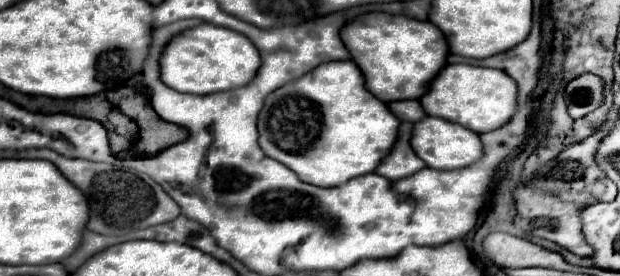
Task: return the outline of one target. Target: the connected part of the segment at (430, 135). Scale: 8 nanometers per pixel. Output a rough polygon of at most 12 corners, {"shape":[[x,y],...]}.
{"shape":[[435,116],[413,124],[411,148],[435,170],[483,154],[475,132]]}

